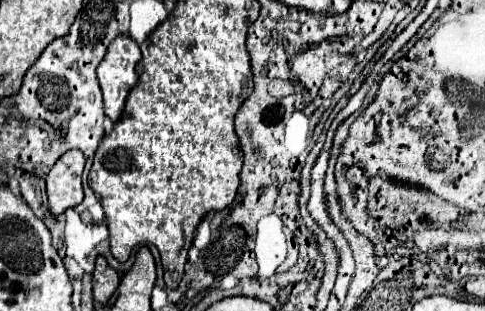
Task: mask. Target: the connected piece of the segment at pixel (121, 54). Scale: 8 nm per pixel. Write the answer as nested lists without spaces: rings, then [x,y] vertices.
[[[122,35],[108,45],[108,53],[98,65],[98,81],[104,95],[104,111],[112,121],[118,121],[130,89],[138,83],[136,63],[140,47],[130,35]]]

